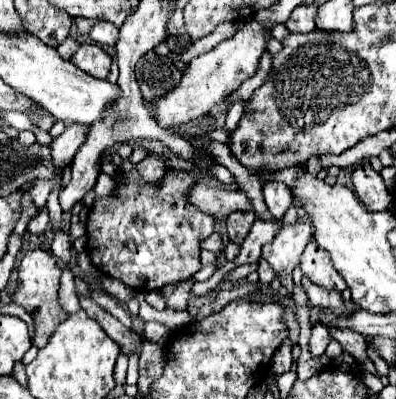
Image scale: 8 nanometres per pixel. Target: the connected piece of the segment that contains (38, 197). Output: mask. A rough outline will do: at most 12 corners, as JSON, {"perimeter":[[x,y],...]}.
{"perimeter":[[37,180],[29,190],[37,208],[43,208],[53,186],[61,186],[61,180]]}

